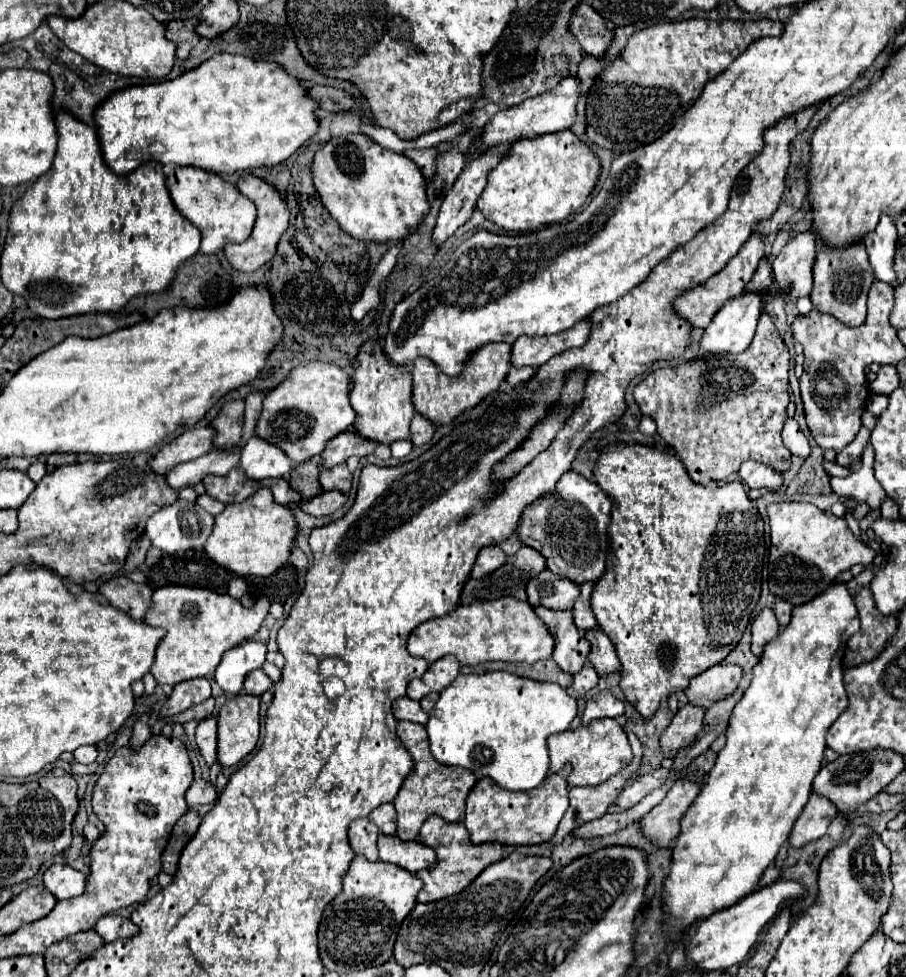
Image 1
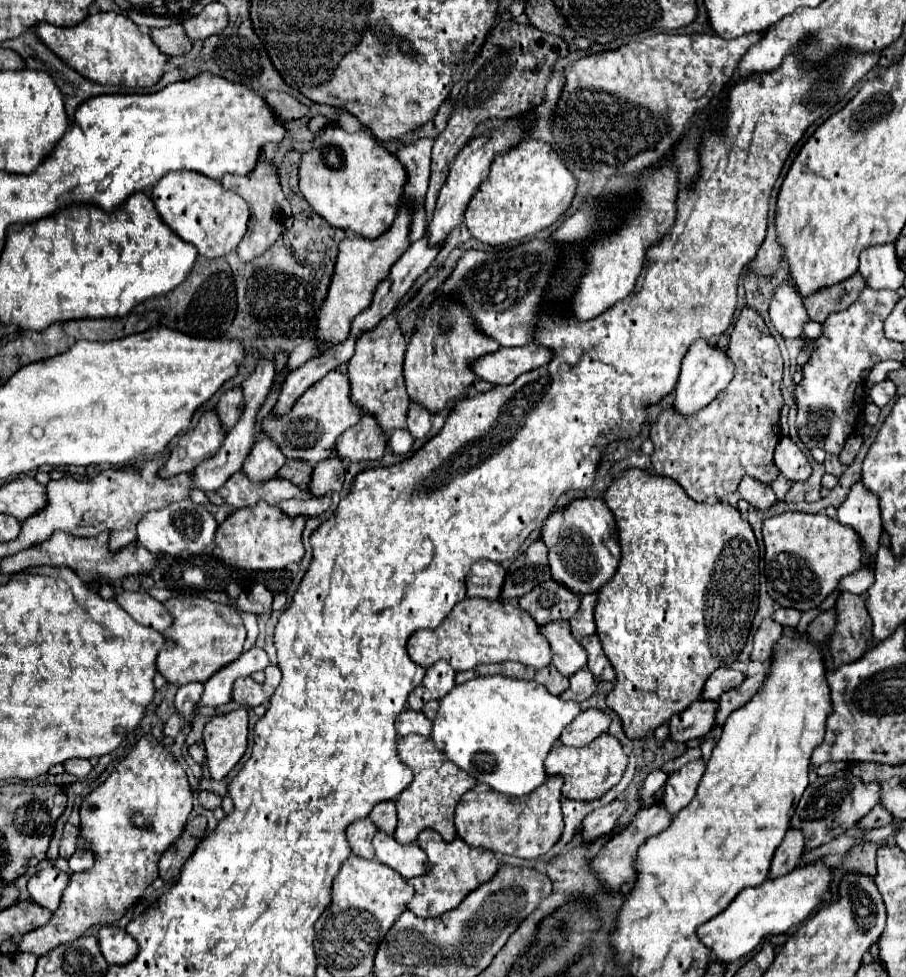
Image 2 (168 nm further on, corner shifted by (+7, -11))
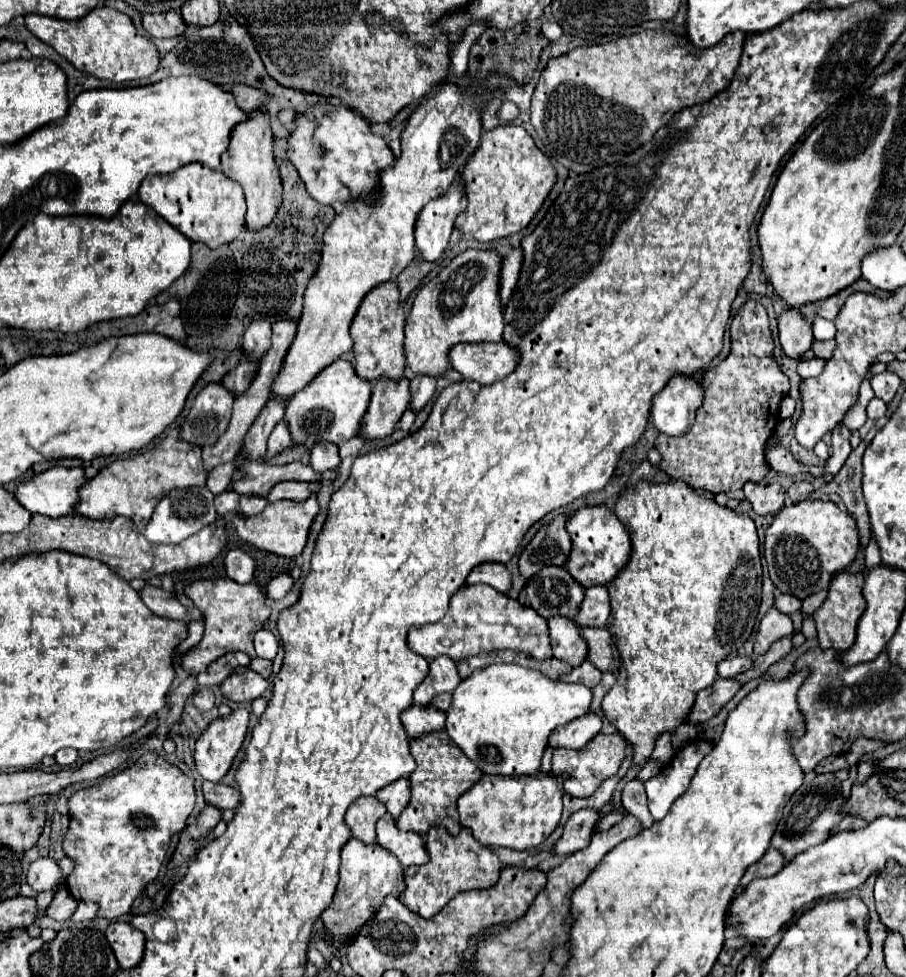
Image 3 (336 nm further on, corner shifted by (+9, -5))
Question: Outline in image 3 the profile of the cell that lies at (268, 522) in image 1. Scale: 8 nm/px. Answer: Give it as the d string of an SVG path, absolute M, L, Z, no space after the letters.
M311 495L303 503L277 501L277 503L269 503L265 507L265 511L259 513L259 515L253 515L253 517L237 515L229 523L229 529L235 529L241 539L245 539L247 543L255 545L257 549L263 549L263 551L269 551L269 553L277 553L277 555L283 555L283 557L295 557L295 555L299 555L303 551L303 547L307 543L307 535L309 535L311 523L313 523L317 513L319 513L317 495Z

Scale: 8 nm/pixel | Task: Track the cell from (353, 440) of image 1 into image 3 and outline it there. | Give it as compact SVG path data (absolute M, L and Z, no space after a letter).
M377 379L373 381L373 395L361 425L363 439L383 439L393 433L401 415L409 407L409 379Z

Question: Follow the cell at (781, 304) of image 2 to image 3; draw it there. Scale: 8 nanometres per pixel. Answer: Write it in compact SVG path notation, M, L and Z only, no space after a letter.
M785 309L779 315L779 339L785 355L789 359L801 361L801 357L811 349L813 331L799 311Z

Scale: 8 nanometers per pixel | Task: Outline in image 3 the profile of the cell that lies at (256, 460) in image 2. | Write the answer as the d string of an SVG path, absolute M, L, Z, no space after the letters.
M279 421L277 427L273 429L271 437L269 437L269 443L267 443L267 457L263 463L267 463L271 457L275 457L279 451L291 447L293 441L291 441L291 431L287 431L287 421Z

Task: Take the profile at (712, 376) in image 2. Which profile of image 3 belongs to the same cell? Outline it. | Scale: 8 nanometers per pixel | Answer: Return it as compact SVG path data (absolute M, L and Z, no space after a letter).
M675 375L659 395L655 395L649 415L649 425L659 433L677 437L689 431L695 421L695 411L703 403L701 381L695 377Z

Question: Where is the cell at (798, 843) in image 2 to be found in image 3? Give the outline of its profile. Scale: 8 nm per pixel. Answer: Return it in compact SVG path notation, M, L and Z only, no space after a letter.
M769 847L769 849L765 851L763 859L759 859L759 863L753 863L753 865L745 871L745 875L743 875L743 879L741 879L741 887L745 887L749 881L753 881L753 879L757 879L757 877L771 877L771 875L779 873L779 871L783 869L783 865L785 865L785 859L783 859L781 851Z

